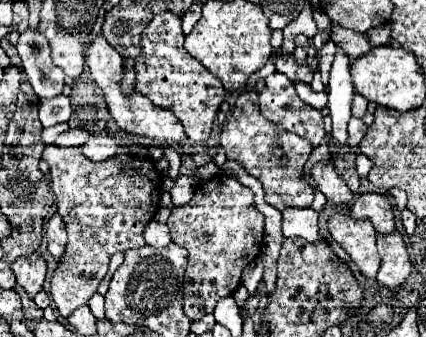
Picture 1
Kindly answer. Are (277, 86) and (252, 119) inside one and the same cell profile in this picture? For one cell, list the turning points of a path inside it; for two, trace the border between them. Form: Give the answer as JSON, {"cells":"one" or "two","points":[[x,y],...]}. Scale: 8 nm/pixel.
{"cells":"two","points":[[258,94],[261,113],[271,123],[274,123],[277,129],[290,131],[292,134],[306,139]]}

